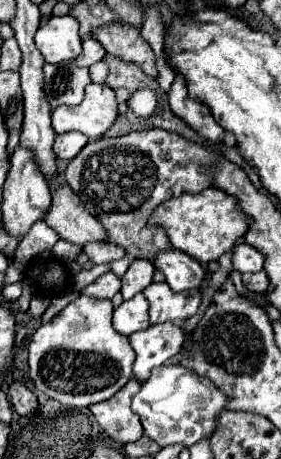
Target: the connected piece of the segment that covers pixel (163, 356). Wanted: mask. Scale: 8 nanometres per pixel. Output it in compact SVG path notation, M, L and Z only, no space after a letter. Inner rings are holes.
M165 321L129 335L129 341L137 355L133 363L133 375L139 381L147 381L151 369L161 367L181 351L185 343L185 333L177 323Z

